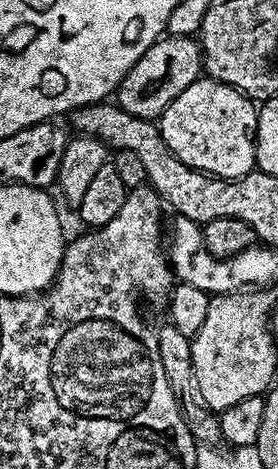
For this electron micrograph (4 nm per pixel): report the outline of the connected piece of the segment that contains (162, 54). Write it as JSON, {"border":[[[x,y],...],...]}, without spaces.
{"border":[[[162,36],[143,52],[143,56],[139,56],[139,60],[135,60],[127,76],[123,76],[115,91],[116,105],[136,118],[160,119],[171,100],[202,74],[201,43],[196,37]]]}

